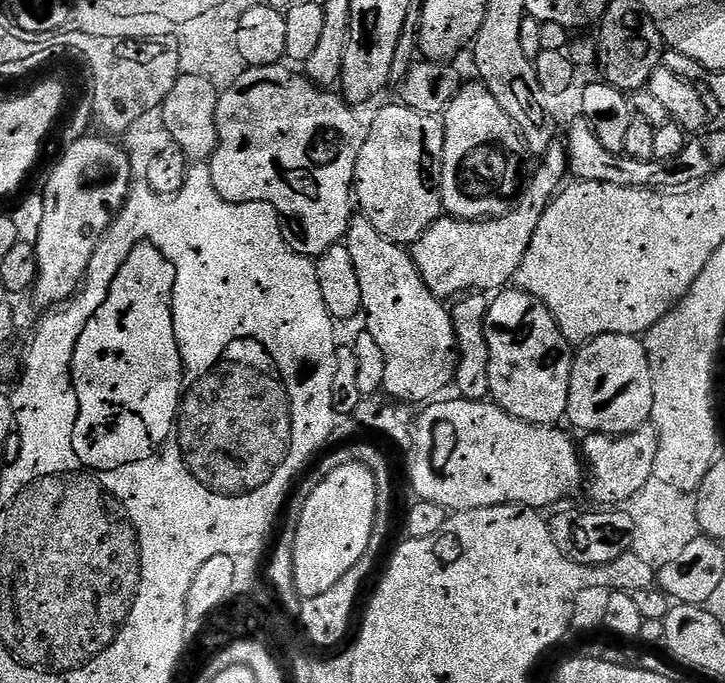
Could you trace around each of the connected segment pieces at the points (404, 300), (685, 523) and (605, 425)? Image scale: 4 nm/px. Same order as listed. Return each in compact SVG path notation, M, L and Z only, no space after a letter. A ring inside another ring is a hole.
M362 214L353 215L346 243L350 258L354 258L358 286L362 286L362 312L365 317L368 315L366 331L374 338L374 342L378 342L386 358L383 391L389 397L392 395L396 400L409 400L412 404L423 405L435 401L443 393L440 391L447 384L449 387L456 378L458 353L449 305L428 289L422 274L418 274L418 266L412 261L411 251L378 234L378 230L374 230L374 226Z
M652 477L634 494L634 498L626 506L626 511L635 524L630 550L655 569L660 569L681 556L686 545L700 534L695 497L656 477Z
M622 334L595 336L575 353L568 391L567 423L581 428L581 433L604 432L607 436L624 436L651 421L654 406L654 378L643 339Z

